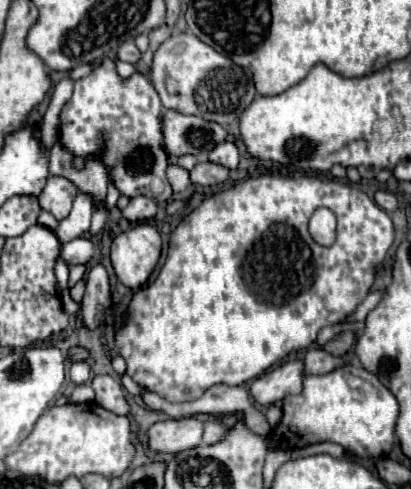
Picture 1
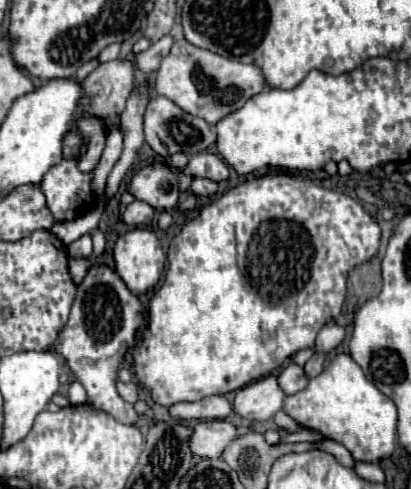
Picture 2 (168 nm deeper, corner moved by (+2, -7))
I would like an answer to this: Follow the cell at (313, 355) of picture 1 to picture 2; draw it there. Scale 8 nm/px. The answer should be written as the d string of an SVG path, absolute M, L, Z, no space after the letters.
M288 363L282 373L278 375L278 383L280 387L284 389L286 395L292 395L292 393L298 393L306 387L308 383L308 377L304 373L304 367L302 365L296 365L296 363Z

